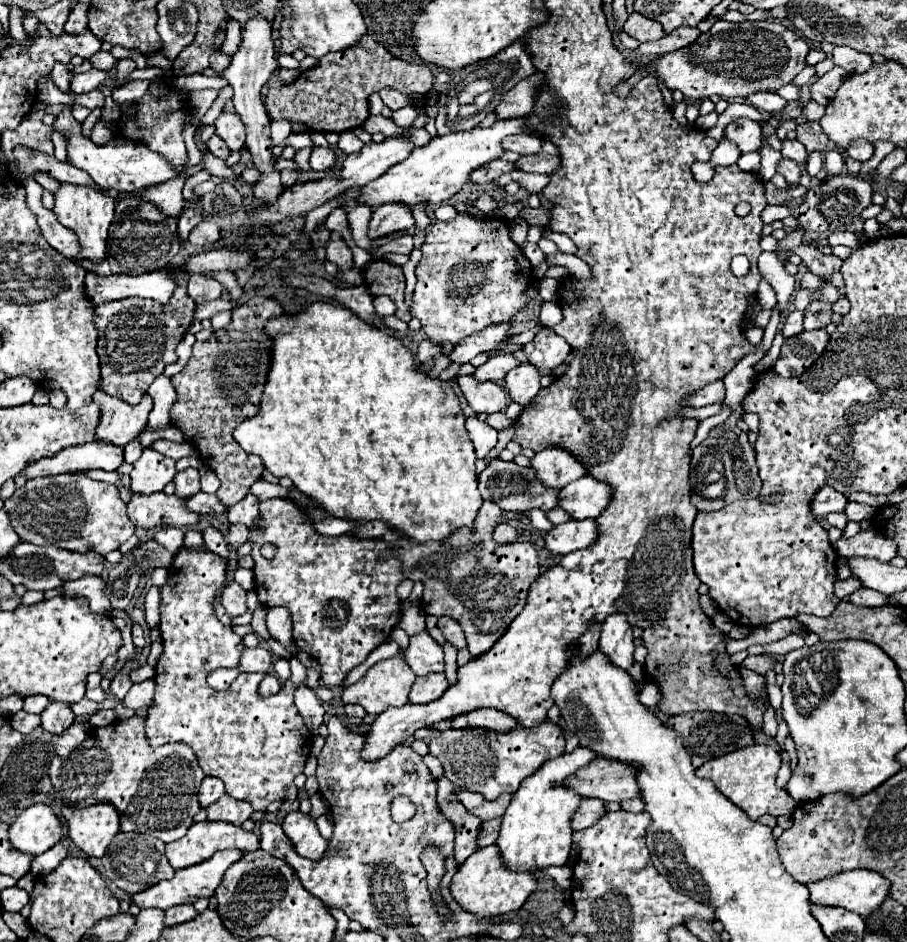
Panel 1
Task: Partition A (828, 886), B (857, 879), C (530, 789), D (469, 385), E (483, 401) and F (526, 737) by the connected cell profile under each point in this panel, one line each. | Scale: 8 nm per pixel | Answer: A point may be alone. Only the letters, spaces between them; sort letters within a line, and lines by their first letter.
A B
C
D E
F

